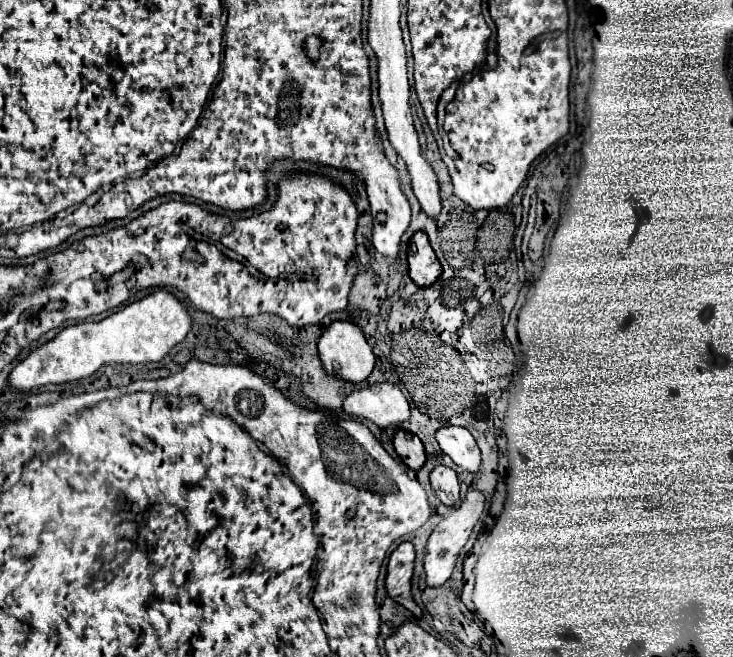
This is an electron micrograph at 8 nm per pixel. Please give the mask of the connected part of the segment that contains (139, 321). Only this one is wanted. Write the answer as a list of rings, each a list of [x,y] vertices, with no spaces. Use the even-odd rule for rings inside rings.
[[[157,289],[151,295],[125,305],[121,311],[103,321],[85,321],[65,327],[55,339],[43,343],[23,359],[9,375],[13,389],[29,391],[47,383],[77,381],[93,375],[99,367],[109,363],[151,363],[161,361],[177,343],[191,331],[191,315],[187,307],[169,291]]]

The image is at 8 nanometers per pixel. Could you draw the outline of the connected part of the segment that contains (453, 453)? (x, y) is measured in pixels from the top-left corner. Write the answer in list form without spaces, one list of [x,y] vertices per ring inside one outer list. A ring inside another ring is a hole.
[[[441,427],[435,433],[435,439],[445,455],[453,459],[463,471],[475,473],[481,465],[481,451],[473,439],[473,435],[465,427]]]

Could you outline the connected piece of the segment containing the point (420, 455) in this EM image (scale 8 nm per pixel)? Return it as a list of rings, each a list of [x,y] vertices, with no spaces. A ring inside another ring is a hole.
[[[397,429],[395,437],[393,437],[393,447],[407,467],[419,469],[425,463],[425,449],[423,449],[423,443],[417,435]]]

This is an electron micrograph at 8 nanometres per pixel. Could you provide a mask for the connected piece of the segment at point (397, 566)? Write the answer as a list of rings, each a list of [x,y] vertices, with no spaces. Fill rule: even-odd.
[[[401,543],[389,557],[387,565],[387,595],[409,609],[415,617],[421,617],[421,609],[411,597],[411,577],[413,577],[413,561],[415,561],[415,549],[411,543]]]

